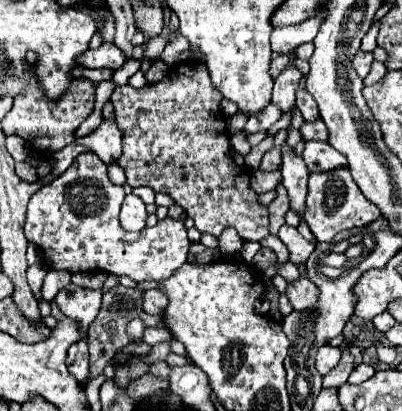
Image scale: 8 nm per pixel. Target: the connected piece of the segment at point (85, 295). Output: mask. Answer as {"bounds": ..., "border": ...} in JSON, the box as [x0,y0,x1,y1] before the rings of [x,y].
{"bounds":[54,283,102,337],"border":[[[70,283],[62,291],[58,291],[54,301],[66,317],[80,321],[82,337],[86,337],[88,325],[96,319],[96,315],[100,311],[102,291],[100,289],[84,289],[84,287]]]}

